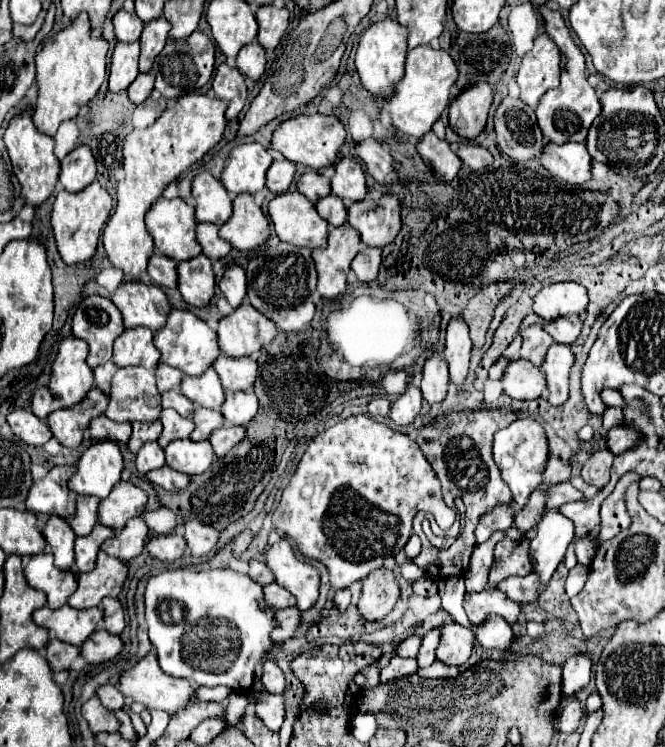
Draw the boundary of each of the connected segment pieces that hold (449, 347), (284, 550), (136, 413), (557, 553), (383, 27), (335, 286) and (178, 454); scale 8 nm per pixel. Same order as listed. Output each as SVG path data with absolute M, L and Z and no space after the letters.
M456 317L450 321L446 329L446 349L444 357L450 367L450 381L454 385L464 385L464 379L470 369L470 351L472 351L472 341L468 337L468 325Z
M282 539L278 545L272 545L266 553L268 567L274 571L276 583L286 587L296 599L300 611L308 611L320 595L320 573L312 561L298 559L292 545Z
M124 367L114 375L112 393L110 393L110 405L106 409L106 417L112 421L142 421L152 423L160 419L162 411L162 399L156 389L156 377L154 371L146 371L144 367Z
M546 511L542 521L536 527L536 535L530 541L530 563L532 573L540 577L540 583L546 587L564 559L564 551L572 541L574 525L570 519L558 511Z
M384 19L374 23L370 29L364 31L364 35L358 41L356 49L356 63L358 63L358 75L366 91L370 91L378 101L394 93L394 87L404 77L404 59L406 59L406 29L392 21Z
M348 223L330 229L328 247L314 249L312 259L318 271L318 293L324 299L338 299L348 287L348 273L352 271L350 263L360 251L360 235Z
M190 439L174 441L170 443L170 447L164 449L164 453L166 453L166 465L186 475L204 473L214 461L214 449L210 441L202 441L202 443Z

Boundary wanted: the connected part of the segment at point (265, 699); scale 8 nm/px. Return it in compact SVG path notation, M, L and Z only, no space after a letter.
M264 693L256 703L256 715L264 721L270 731L280 731L286 711L284 711L284 695Z

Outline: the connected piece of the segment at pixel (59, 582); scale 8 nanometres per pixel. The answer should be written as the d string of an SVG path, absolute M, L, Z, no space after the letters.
M40 553L30 557L24 575L30 587L44 591L48 597L48 607L58 609L68 603L68 597L76 591L78 579L72 571L60 571L54 567L54 557L50 553Z

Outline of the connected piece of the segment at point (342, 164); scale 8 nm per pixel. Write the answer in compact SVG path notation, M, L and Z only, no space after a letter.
M342 157L336 163L336 175L332 177L332 193L338 195L346 205L366 199L368 195L366 173L358 161Z

